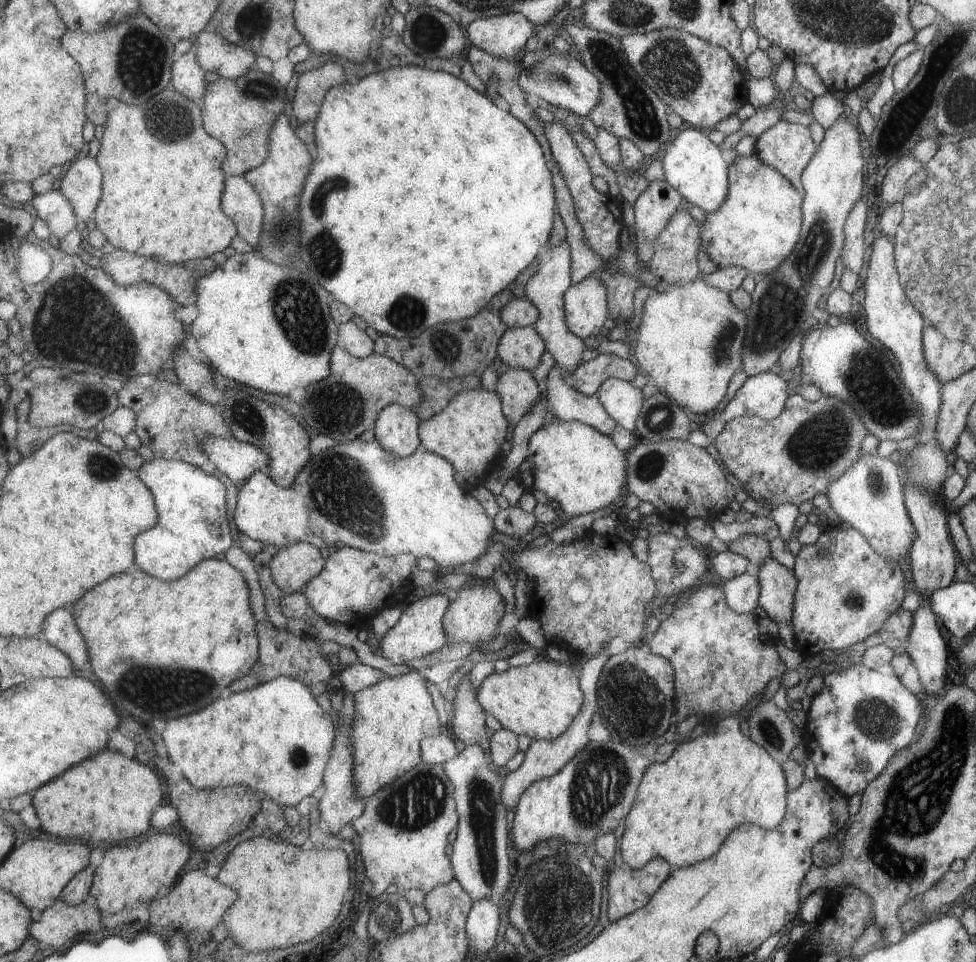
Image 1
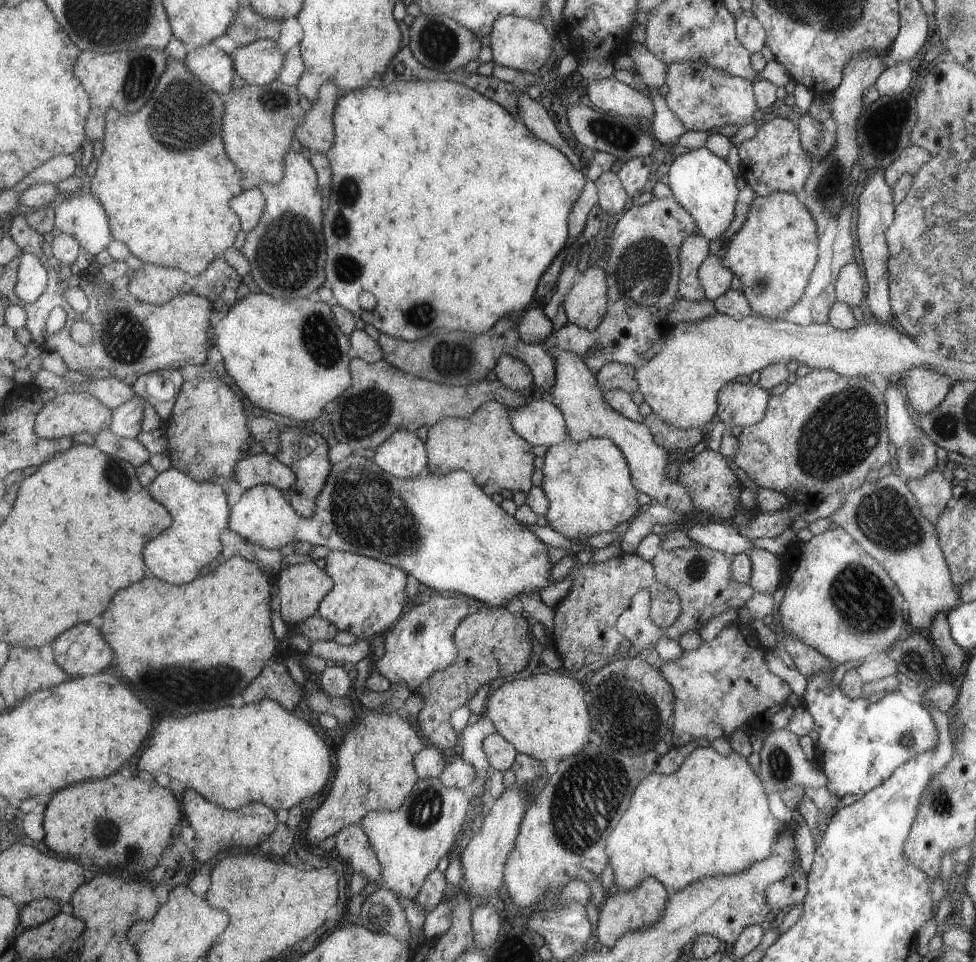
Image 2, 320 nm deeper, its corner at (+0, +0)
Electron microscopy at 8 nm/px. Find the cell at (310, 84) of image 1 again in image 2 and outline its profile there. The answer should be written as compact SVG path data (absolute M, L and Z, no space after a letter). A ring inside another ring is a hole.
M329 80L320 88L319 98L307 104L307 116L296 130L296 138L311 153L327 155L333 148L336 141L334 118L341 96L339 88Z

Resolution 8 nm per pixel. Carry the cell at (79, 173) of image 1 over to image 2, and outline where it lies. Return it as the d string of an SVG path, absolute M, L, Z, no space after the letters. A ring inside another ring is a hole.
M93 194L64 195L54 208L55 228L76 238L85 252L99 254L114 240L107 211Z

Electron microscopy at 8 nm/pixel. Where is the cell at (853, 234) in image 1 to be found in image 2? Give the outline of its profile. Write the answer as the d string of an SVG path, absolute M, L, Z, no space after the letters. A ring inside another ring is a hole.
M849 261L840 268L835 279L834 293L836 300L840 303L845 303L851 308L858 307L861 304L861 300L863 300L865 281L861 277L861 272L859 272L855 261Z

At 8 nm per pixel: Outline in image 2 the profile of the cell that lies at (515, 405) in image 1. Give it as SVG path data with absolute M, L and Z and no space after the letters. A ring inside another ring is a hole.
M547 397L511 409L513 428L529 444L551 447L567 436L564 415Z

